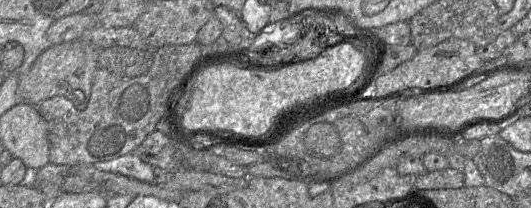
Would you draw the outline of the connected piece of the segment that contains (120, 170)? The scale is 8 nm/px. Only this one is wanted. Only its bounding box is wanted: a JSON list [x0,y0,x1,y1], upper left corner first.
[93,153,155,183]

